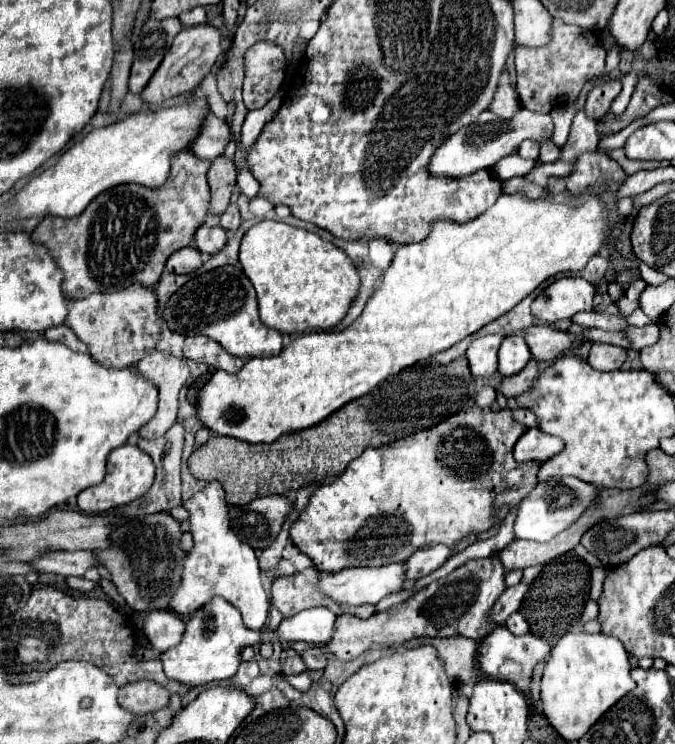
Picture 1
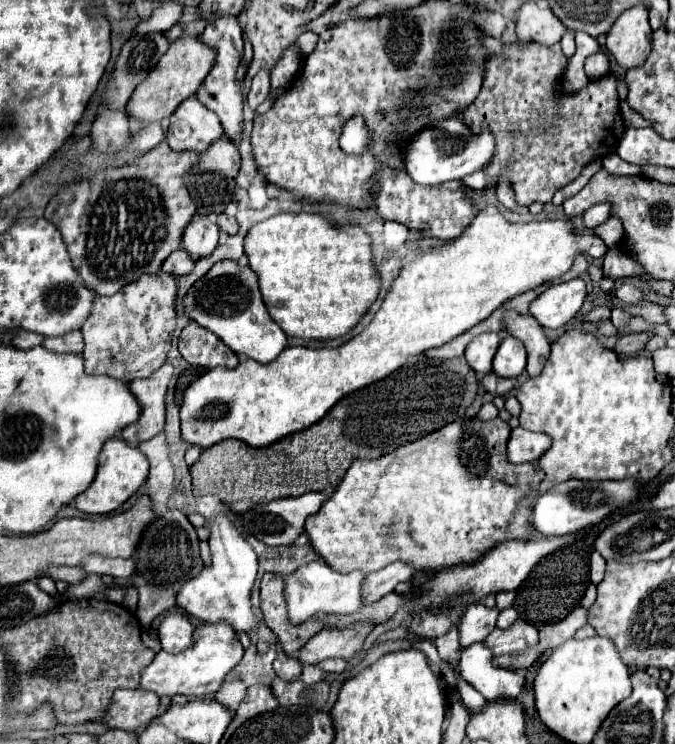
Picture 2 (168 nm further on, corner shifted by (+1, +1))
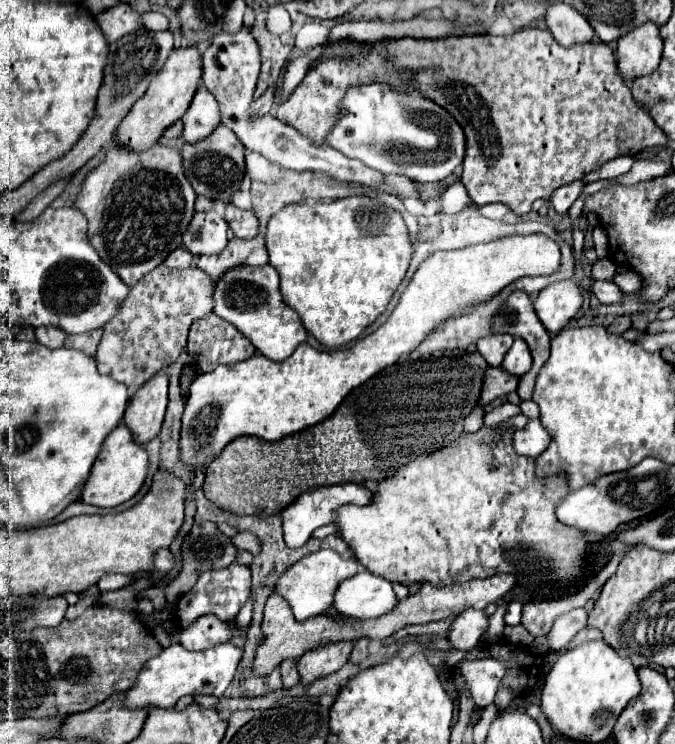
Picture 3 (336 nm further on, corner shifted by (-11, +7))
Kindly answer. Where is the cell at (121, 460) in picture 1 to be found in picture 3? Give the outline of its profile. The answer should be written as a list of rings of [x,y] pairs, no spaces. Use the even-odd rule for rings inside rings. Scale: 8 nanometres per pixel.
[[[120,424],[108,434],[108,438],[102,444],[102,450],[90,472],[90,478],[82,490],[82,502],[100,508],[114,508],[136,496],[146,476],[148,476],[148,452],[142,446],[138,446],[132,438],[132,432],[124,424]]]

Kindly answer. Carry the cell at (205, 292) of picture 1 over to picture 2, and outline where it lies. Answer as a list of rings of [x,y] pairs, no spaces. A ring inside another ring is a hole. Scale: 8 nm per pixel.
[[[232,260],[216,262],[208,274],[188,290],[184,298],[184,312],[202,328],[214,332],[238,356],[252,358],[260,364],[276,360],[288,344],[284,330],[270,318],[266,306],[262,304],[258,276],[250,266],[240,266]]]

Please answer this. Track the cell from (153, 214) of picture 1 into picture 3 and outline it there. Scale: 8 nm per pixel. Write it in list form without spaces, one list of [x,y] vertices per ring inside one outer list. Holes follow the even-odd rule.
[[[110,140],[104,150],[104,160],[114,164],[118,180],[104,200],[100,226],[94,234],[90,230],[88,238],[124,284],[134,286],[152,268],[164,264],[170,252],[180,248],[182,234],[194,216],[196,192],[184,176],[180,148],[154,144],[144,152],[132,152],[116,140]]]

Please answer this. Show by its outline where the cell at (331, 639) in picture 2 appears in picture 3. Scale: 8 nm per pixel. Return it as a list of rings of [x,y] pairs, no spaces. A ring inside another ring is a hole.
[[[338,640],[338,642],[328,642],[320,648],[306,652],[298,660],[298,672],[302,676],[302,682],[310,684],[312,680],[320,676],[340,670],[348,662],[352,646],[354,646],[352,640]]]

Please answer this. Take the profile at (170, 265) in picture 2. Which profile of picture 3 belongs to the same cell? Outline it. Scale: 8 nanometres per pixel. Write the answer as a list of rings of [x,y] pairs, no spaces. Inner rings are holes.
[[[176,248],[176,252],[172,252],[168,256],[168,260],[164,260],[164,264],[168,268],[188,268],[192,264],[192,254],[186,248]]]

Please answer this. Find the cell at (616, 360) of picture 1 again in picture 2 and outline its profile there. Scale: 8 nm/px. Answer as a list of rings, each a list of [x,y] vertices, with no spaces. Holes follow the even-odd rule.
[[[640,332],[640,334],[620,336],[620,338],[618,338],[618,344],[616,344],[616,348],[614,348],[614,352],[624,354],[624,356],[640,354],[652,336],[654,336],[654,332]]]

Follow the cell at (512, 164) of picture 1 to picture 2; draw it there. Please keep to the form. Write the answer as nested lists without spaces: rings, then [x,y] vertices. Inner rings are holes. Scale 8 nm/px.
[[[480,170],[480,172],[472,174],[470,180],[460,180],[460,184],[462,184],[464,188],[470,188],[470,190],[480,190],[480,188],[486,186],[486,174]]]

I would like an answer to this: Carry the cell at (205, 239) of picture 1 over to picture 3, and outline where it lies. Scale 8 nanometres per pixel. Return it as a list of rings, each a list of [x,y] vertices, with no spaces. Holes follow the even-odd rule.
[[[196,212],[182,240],[192,254],[220,254],[228,244],[228,222],[216,212]]]

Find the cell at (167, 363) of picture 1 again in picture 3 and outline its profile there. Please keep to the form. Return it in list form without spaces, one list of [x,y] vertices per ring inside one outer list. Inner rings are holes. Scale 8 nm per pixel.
[[[164,372],[152,376],[136,390],[126,408],[124,422],[134,434],[136,444],[140,446],[148,444],[154,436],[158,436],[162,428],[164,412],[168,406],[168,380],[170,378]]]

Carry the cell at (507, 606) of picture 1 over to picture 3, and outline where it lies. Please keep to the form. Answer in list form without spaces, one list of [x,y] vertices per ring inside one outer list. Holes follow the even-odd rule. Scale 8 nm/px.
[[[478,608],[464,610],[450,628],[448,640],[456,650],[472,650],[488,628],[488,614]]]

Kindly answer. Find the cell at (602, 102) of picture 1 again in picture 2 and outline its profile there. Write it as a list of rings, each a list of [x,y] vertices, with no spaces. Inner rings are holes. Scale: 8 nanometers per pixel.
[[[506,44],[500,54],[488,56],[484,62],[484,80],[482,90],[458,116],[472,130],[472,134],[480,134],[488,130],[496,138],[496,152],[488,166],[484,168],[488,176],[486,188],[496,188],[502,182],[508,182],[514,190],[516,202],[520,206],[528,206],[532,202],[550,202],[554,192],[580,176],[582,168],[596,160],[614,154],[618,142],[626,130],[624,120],[620,116],[620,100],[616,90],[616,78],[606,74],[598,80],[590,80],[582,90],[574,94],[566,94],[560,90],[560,82],[569,59],[562,54],[560,44],[556,46],[540,46],[540,44]]]

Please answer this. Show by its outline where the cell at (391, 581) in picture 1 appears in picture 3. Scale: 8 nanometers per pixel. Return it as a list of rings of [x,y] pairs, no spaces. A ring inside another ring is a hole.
[[[318,550],[302,560],[298,560],[294,566],[290,566],[276,582],[276,592],[290,604],[296,620],[308,620],[312,616],[324,614],[334,606],[334,594],[342,580],[356,574],[356,560],[344,558],[334,550]]]

